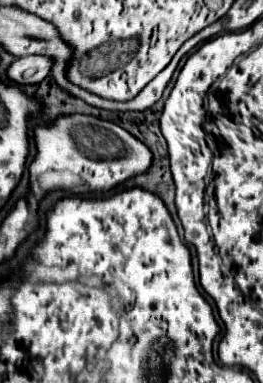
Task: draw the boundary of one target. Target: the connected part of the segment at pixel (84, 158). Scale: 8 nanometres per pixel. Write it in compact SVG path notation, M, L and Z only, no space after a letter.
M92 115L58 117L54 125L34 129L34 139L38 153L30 171L70 171L92 191L110 191L124 181L146 173L152 165L152 151L140 139L120 125Z

